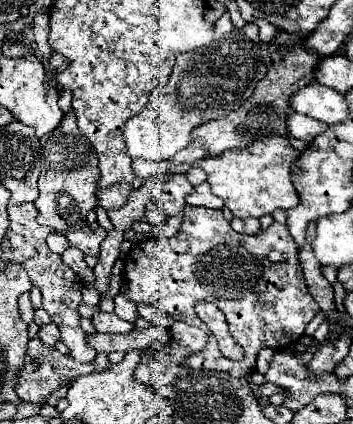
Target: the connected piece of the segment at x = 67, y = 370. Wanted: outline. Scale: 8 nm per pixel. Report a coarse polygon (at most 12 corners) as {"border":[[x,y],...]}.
{"border":[[39,338],[29,340],[19,374],[19,398],[47,398],[85,374],[109,368],[97,354],[79,364]]}

